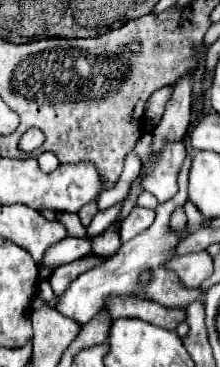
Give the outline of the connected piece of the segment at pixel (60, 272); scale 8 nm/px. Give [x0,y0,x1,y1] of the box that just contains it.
[50,254,104,296]

